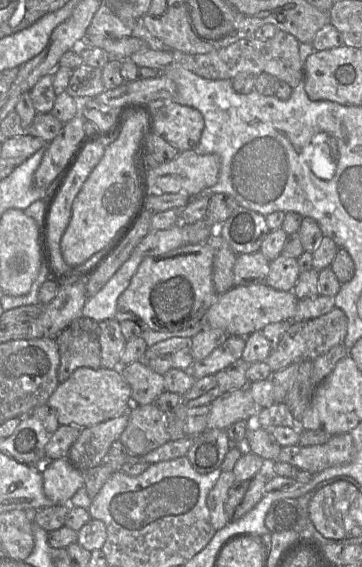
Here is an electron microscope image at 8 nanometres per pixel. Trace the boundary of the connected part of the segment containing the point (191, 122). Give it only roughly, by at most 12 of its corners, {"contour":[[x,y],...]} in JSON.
{"contour":[[170,101],[156,110],[156,134],[179,152],[204,130],[195,108]]}

